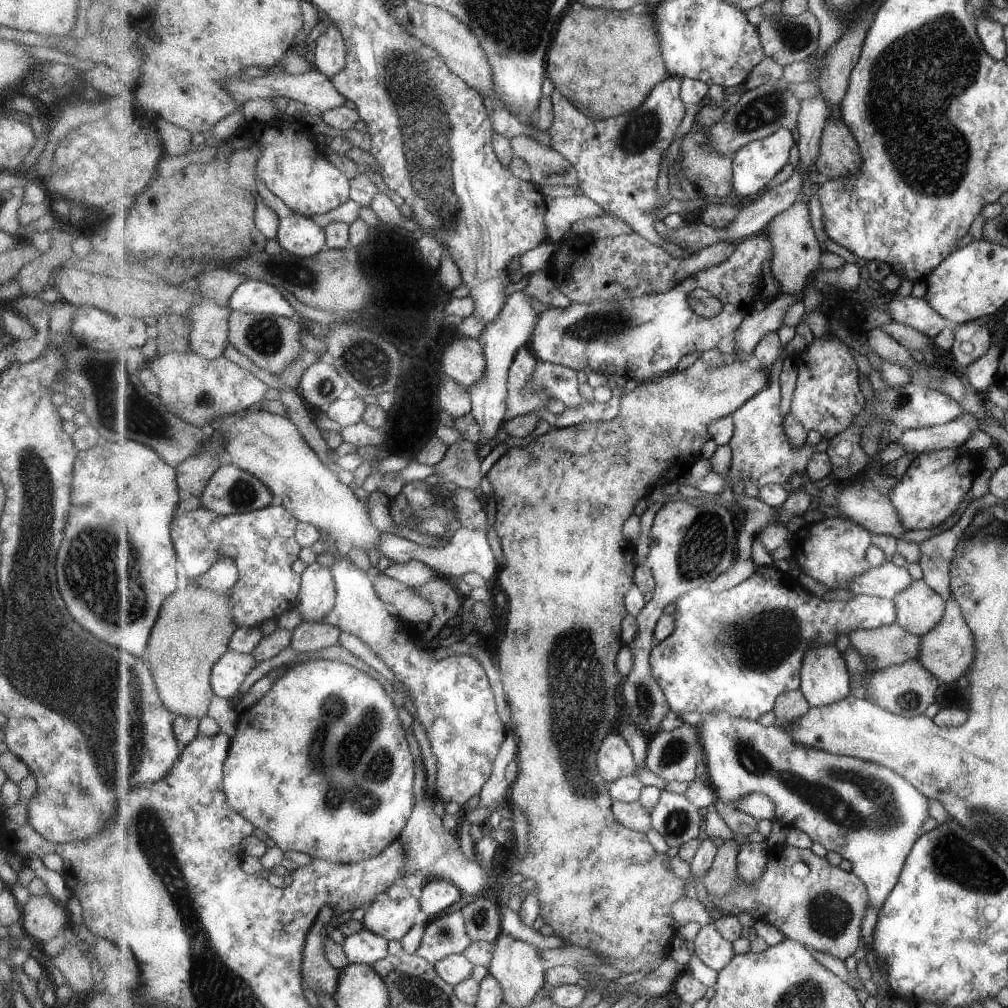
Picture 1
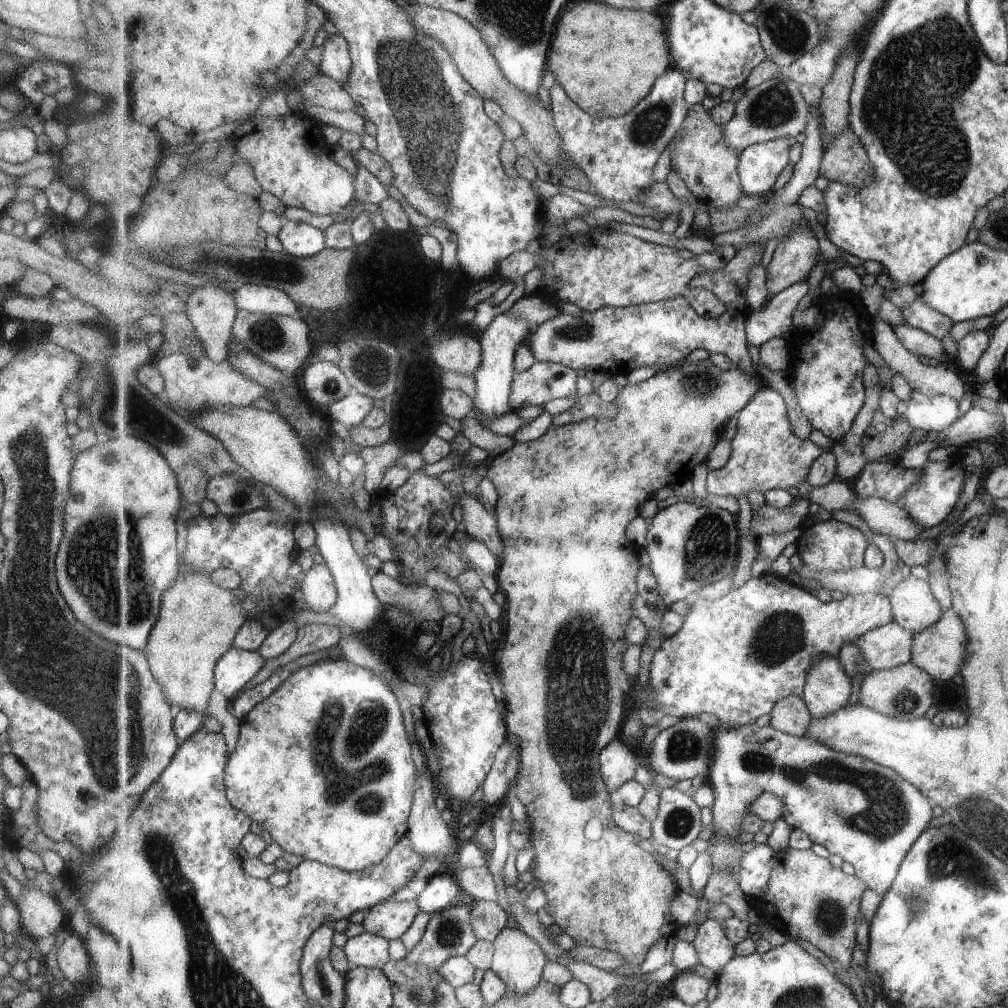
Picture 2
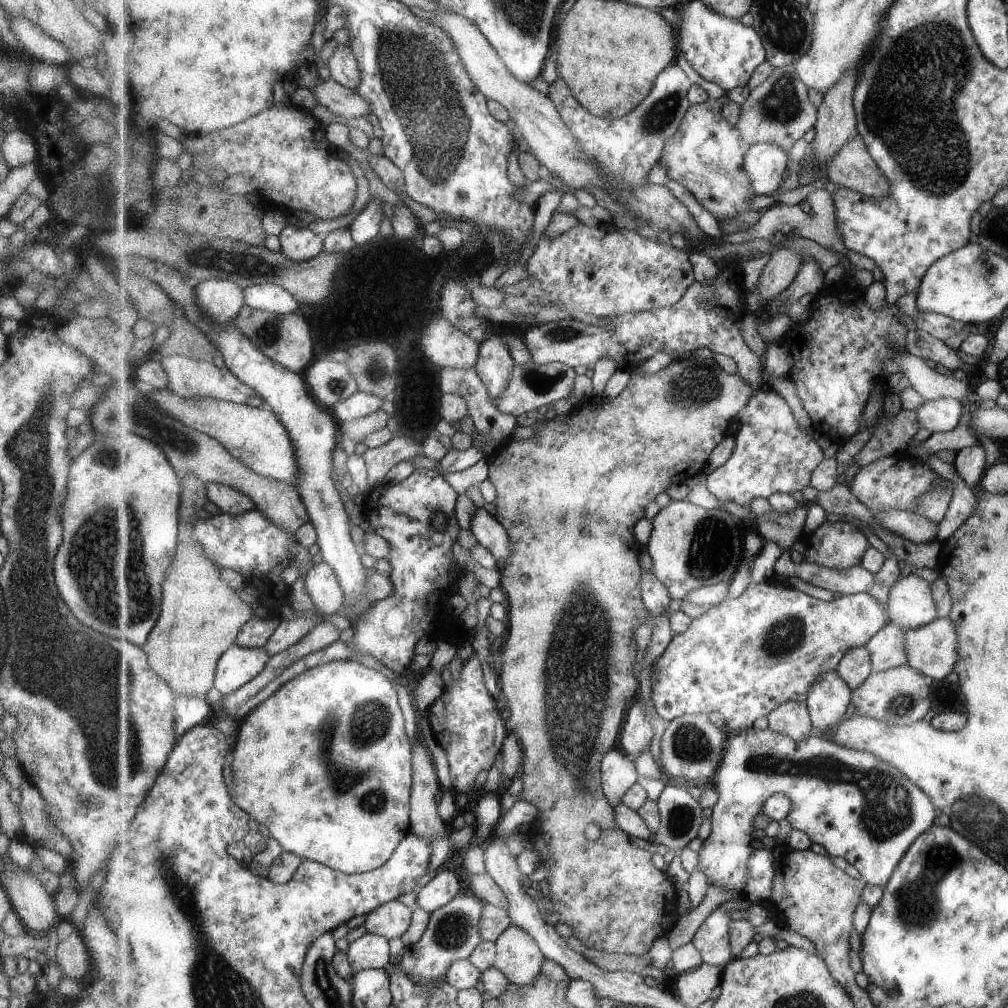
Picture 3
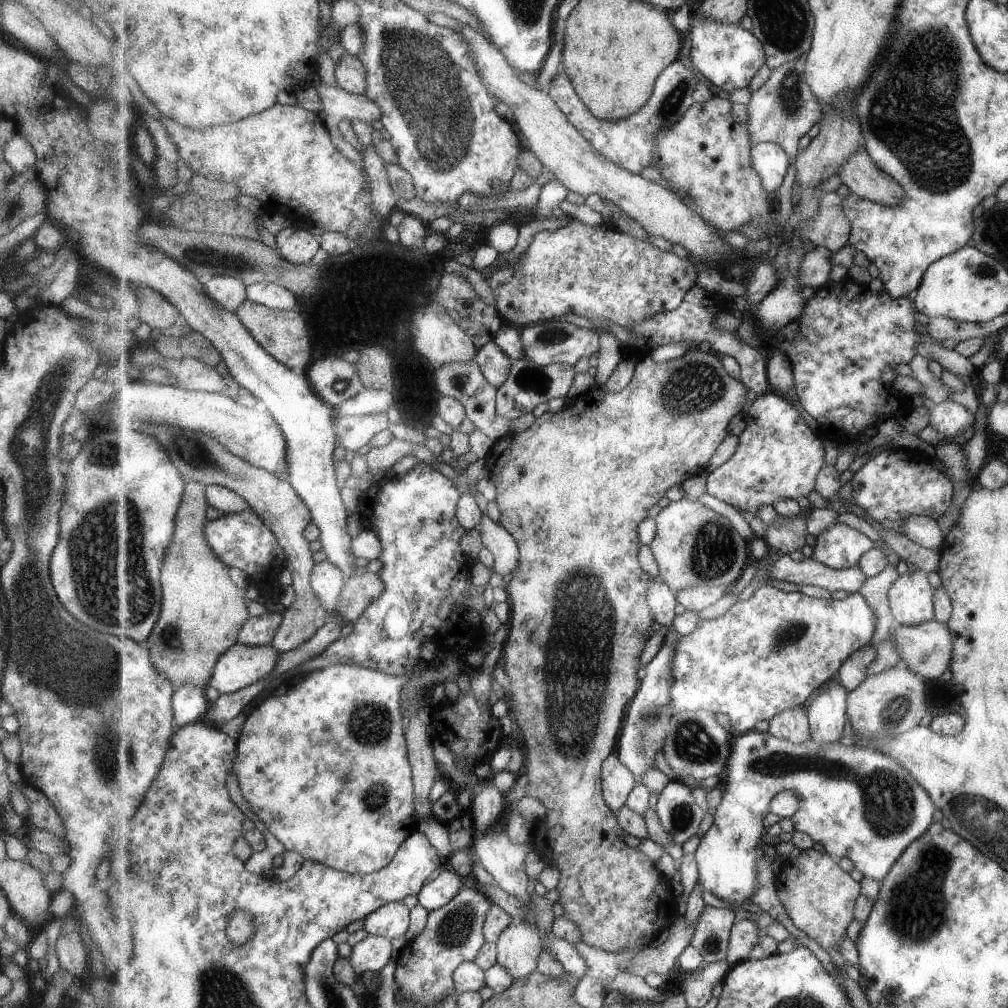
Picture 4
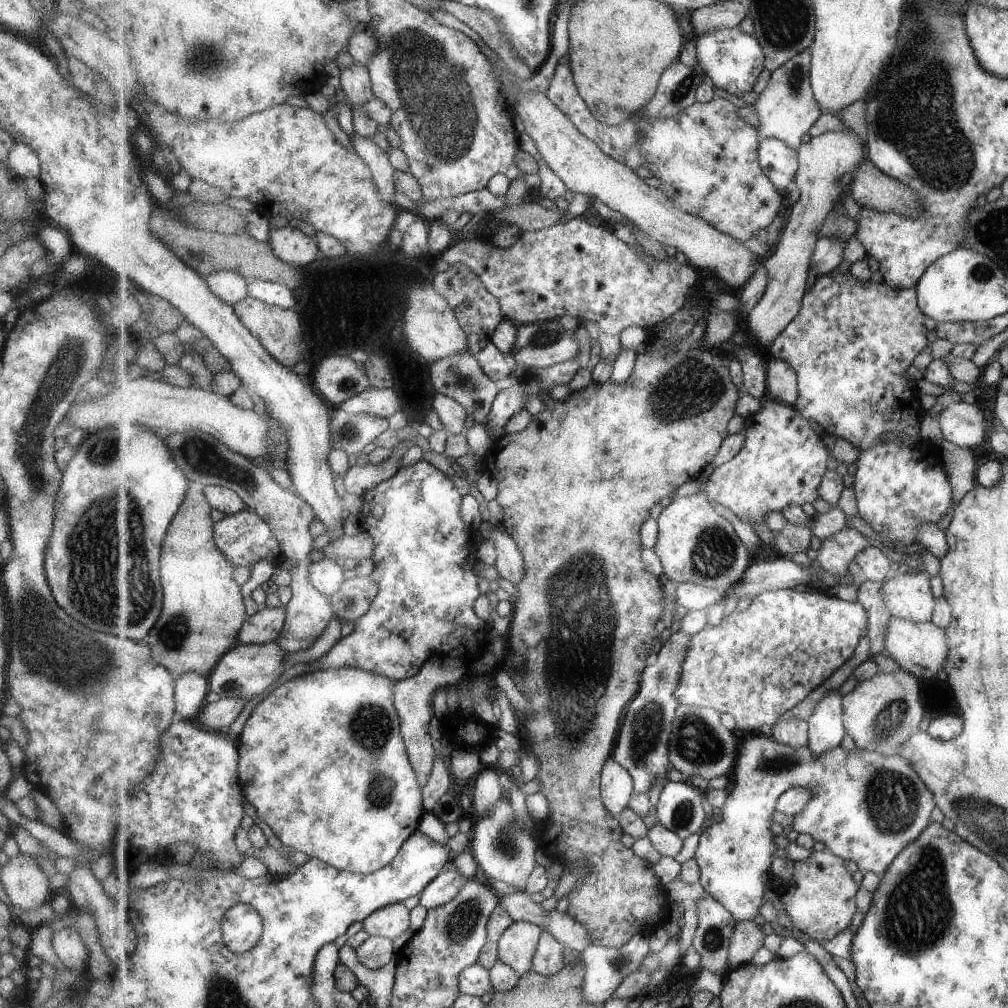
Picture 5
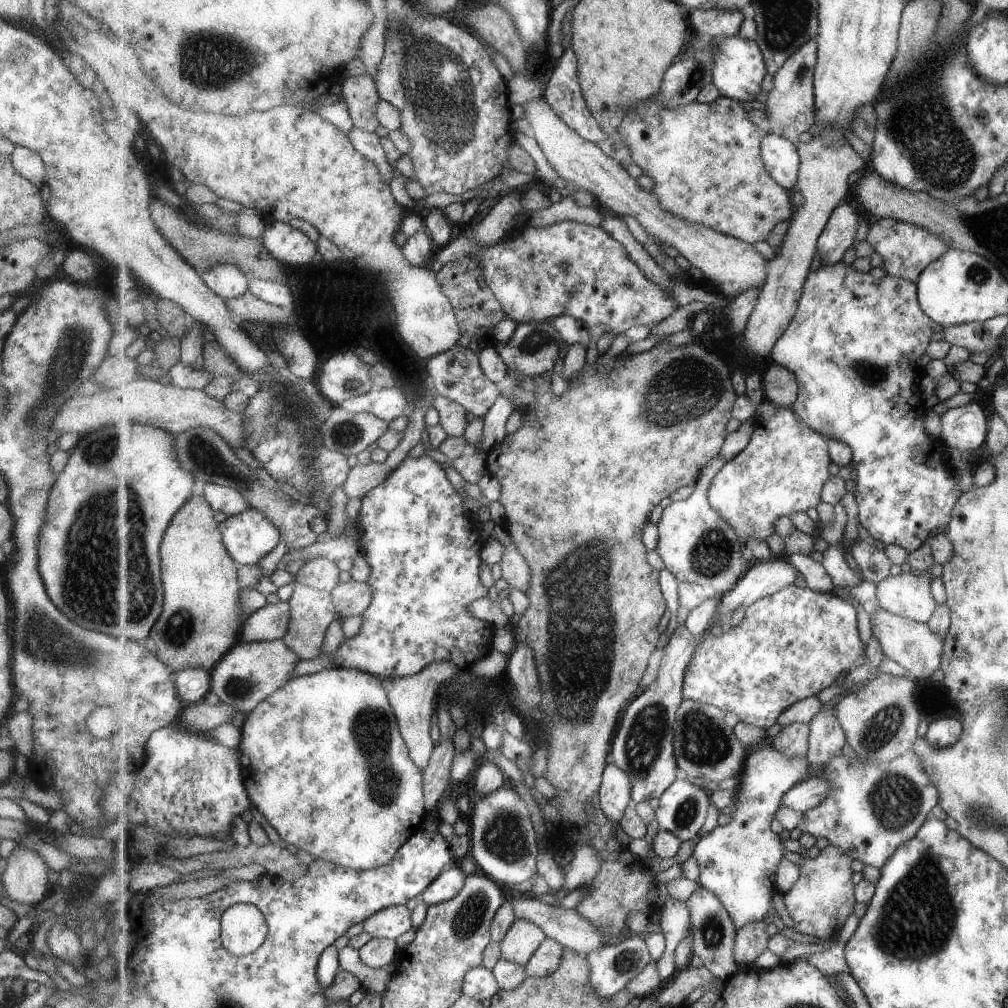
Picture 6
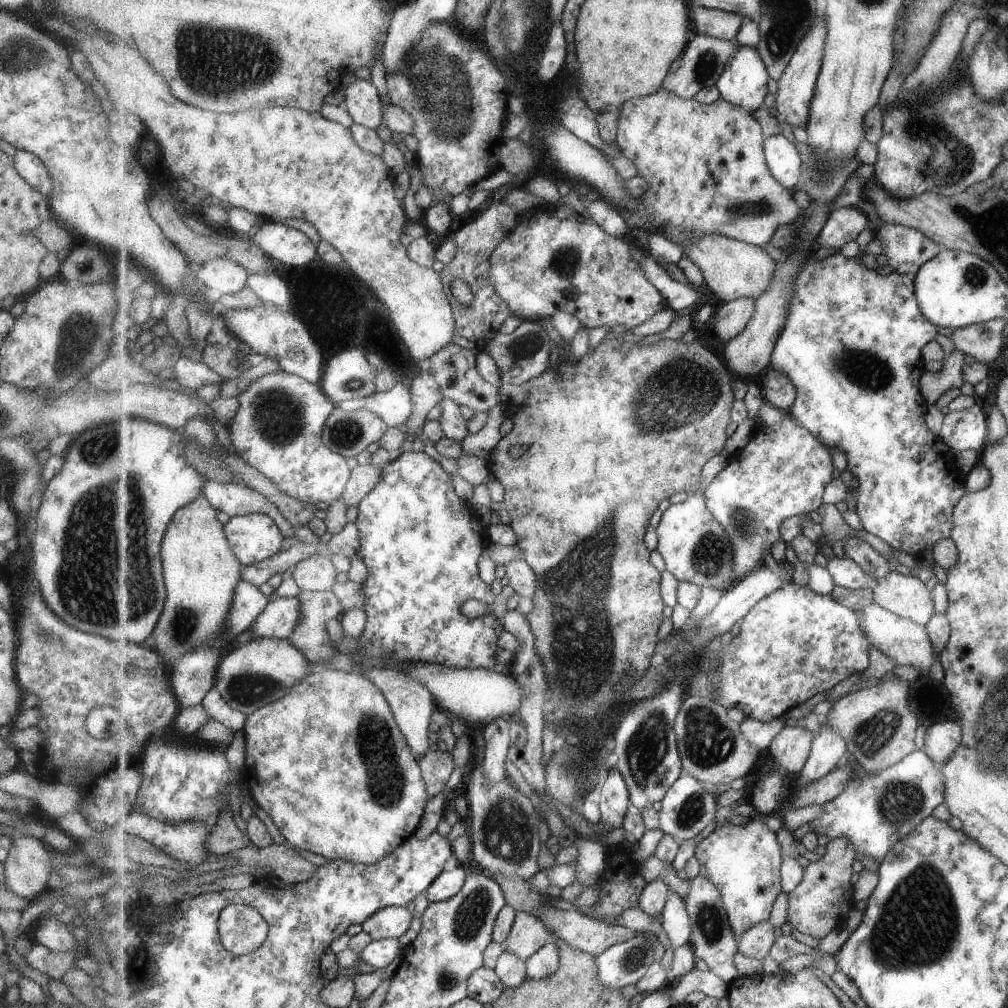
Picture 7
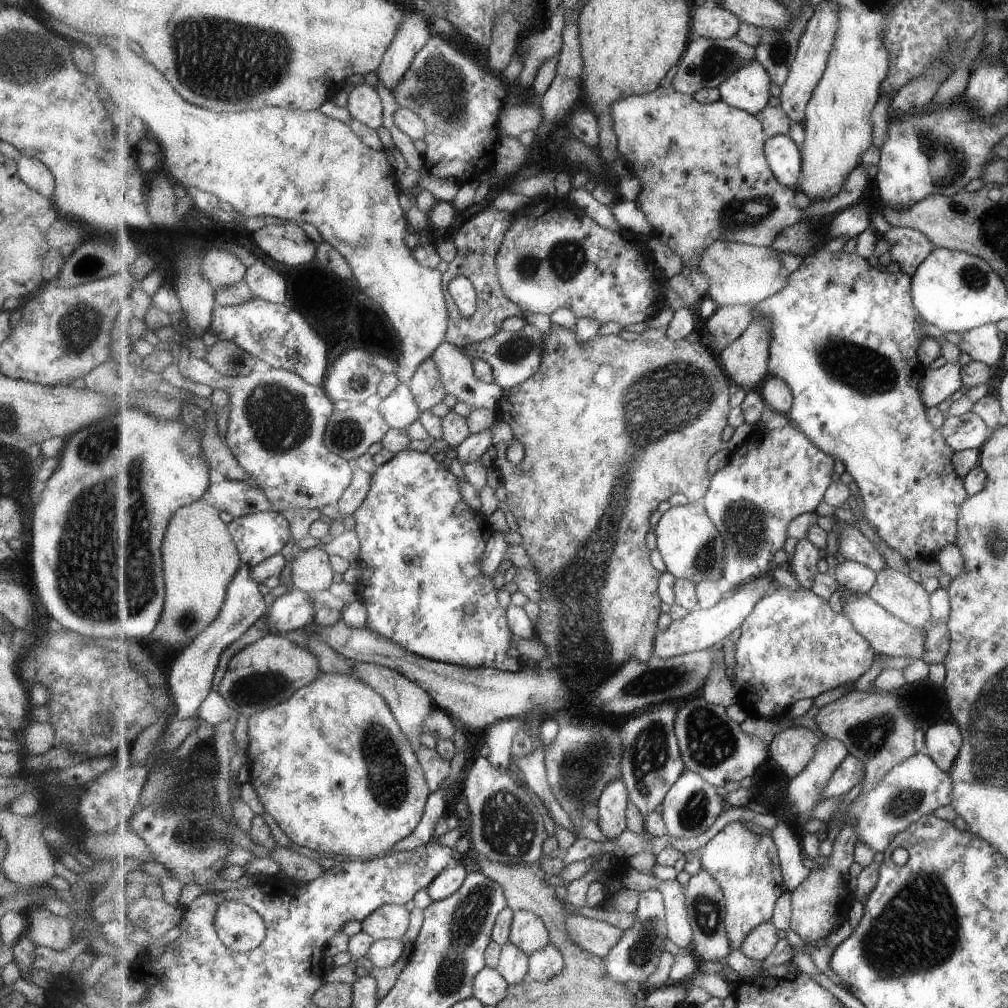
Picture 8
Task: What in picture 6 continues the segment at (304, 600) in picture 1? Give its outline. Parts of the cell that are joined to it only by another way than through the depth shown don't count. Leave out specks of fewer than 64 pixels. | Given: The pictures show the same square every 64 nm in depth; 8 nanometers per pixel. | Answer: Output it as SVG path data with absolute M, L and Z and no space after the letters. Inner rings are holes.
M320 557L305 562L299 574L296 574L296 581L303 581L309 587L332 593L341 584L341 572L337 562Z

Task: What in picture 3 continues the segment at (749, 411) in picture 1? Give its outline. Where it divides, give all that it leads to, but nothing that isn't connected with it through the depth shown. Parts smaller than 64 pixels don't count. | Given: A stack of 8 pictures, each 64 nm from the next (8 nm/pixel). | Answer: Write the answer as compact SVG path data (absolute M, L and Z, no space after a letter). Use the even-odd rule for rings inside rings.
M771 388L754 391L751 402L742 408L742 412L737 417L740 428L735 435L736 445L732 455L723 465L705 475L705 484L717 499L749 507L755 498L765 498L768 501L773 494L793 494L811 486L812 474L825 460L825 455L821 446L813 440L813 432L799 428L793 412L783 396L778 395Z

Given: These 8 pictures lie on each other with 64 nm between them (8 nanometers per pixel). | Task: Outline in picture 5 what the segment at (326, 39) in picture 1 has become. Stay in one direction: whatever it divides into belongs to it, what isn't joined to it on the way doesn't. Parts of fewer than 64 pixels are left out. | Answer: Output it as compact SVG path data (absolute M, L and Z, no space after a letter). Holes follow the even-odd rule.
M353 63L340 71L340 85L344 94L356 105L375 98L372 90L370 72L365 64Z

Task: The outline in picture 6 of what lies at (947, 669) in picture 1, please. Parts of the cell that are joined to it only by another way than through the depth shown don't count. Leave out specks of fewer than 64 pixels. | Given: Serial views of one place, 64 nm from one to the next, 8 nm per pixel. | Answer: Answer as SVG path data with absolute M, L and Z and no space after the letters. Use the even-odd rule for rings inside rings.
M883 609L878 618L871 621L871 628L887 658L898 663L911 678L917 681L929 679L941 669L946 640L934 632L928 623L919 623Z

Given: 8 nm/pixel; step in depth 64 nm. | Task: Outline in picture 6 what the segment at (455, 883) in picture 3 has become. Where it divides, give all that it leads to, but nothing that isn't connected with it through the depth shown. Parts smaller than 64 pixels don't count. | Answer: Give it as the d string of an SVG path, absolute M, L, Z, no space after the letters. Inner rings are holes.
M457 865L447 872L443 872L428 888L426 893L421 894L420 899L428 906L451 901L466 884L468 876Z

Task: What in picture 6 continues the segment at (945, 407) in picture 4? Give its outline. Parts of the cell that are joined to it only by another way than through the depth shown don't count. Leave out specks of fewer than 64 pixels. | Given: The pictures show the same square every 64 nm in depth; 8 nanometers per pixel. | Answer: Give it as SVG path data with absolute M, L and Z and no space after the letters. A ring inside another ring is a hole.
M977 402L947 410L941 416L941 424L941 438L949 447L970 452L987 441L989 418Z

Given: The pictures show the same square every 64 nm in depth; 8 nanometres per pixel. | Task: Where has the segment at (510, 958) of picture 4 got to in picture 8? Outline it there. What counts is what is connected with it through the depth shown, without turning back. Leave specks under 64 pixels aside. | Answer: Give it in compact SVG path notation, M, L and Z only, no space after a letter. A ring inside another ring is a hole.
M517 911L512 923L510 942L531 956L551 944L545 922L530 911Z

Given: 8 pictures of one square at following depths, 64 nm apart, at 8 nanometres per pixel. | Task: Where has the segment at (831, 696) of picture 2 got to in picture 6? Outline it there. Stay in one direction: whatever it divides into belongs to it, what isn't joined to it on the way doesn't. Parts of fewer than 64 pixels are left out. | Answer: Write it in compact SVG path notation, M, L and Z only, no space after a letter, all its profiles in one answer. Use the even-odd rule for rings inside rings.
M835 707L827 711L819 711L810 720L810 748L807 758L814 769L826 766L828 761L843 752L848 743L846 731L836 716Z

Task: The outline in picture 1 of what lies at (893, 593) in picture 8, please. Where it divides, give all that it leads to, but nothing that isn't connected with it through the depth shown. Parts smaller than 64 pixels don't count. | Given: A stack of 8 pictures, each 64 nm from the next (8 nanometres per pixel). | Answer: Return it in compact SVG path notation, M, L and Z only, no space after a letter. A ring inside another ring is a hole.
M923 579L913 584L894 598L897 607L897 622L909 632L921 637L938 626L946 614L946 602Z

